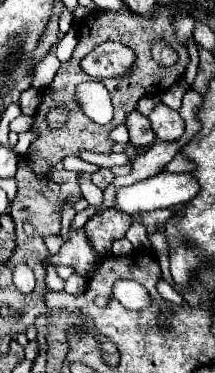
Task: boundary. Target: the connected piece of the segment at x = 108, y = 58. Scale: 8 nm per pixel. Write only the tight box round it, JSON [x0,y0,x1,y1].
[81,42,135,78]

